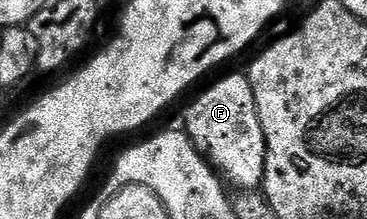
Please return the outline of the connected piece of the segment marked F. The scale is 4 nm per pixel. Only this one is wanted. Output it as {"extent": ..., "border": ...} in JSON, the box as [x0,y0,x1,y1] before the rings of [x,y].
{"extent":[186,75,266,190],"border":[[[247,75],[224,76],[217,84],[212,84],[188,108],[188,129],[186,135],[190,143],[201,156],[212,165],[222,177],[225,185],[233,184],[236,190],[256,190],[263,185],[266,154],[262,122],[258,122],[254,90],[250,86]]]}

